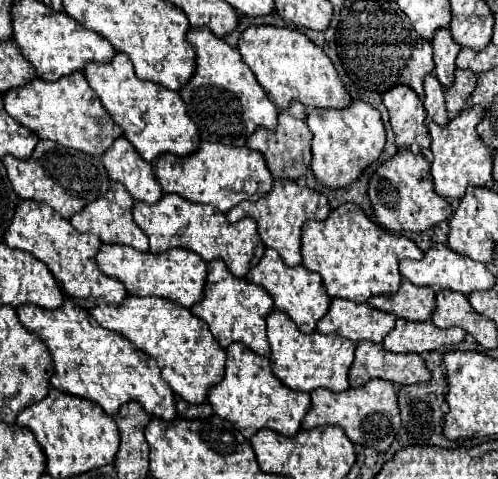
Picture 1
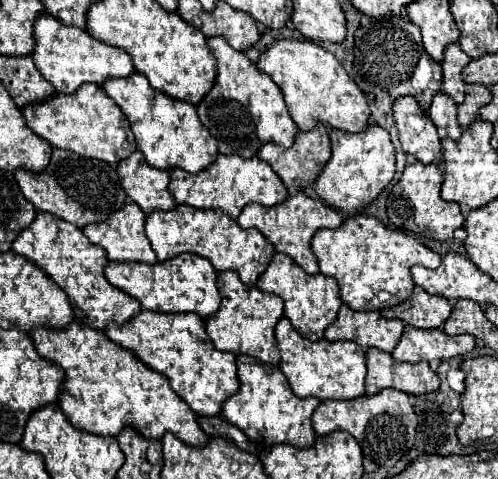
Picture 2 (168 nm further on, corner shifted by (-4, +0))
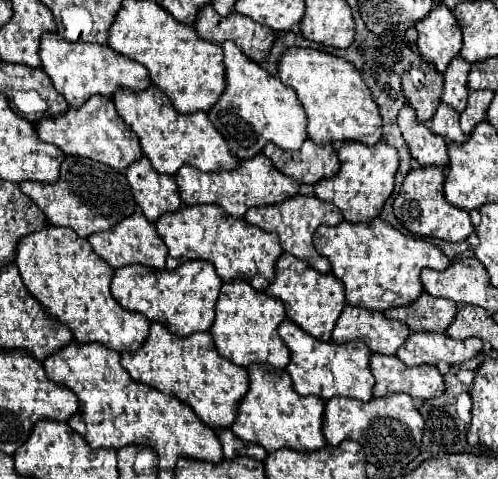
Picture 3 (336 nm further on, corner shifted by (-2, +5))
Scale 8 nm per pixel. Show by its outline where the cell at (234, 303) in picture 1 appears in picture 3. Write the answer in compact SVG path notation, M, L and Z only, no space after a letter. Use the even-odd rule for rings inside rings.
M246 281L224 283L218 303L216 303L216 321L210 329L214 343L222 357L228 357L238 367L250 367L252 363L268 363L276 369L284 369L290 361L290 351L284 341L278 337L278 325L286 319L282 301L268 297L264 291L254 291Z

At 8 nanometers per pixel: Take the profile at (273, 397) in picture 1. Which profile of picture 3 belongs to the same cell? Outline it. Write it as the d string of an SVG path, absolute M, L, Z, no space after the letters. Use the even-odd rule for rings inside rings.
M250 365L250 389L238 407L238 417L232 425L232 431L248 443L260 445L266 453L288 447L302 453L312 453L326 447L322 433L324 401L320 397L302 397L294 393L290 375L284 369L270 371L268 365Z

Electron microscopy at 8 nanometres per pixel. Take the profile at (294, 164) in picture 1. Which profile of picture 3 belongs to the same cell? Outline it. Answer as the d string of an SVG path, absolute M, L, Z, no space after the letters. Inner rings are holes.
M306 139L298 151L284 151L276 145L266 145L262 149L262 155L270 157L270 161L274 161L274 167L284 175L308 185L314 185L326 177L334 177L340 169L334 147L316 145L310 139Z

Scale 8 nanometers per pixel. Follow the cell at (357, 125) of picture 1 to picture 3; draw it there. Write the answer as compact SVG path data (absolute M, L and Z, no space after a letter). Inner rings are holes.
M350 141L338 147L338 157L342 165L338 175L316 183L316 197L328 203L334 203L342 211L346 221L368 223L382 213L386 199L394 191L394 177L398 171L398 153L384 141L374 147L366 147L362 143Z

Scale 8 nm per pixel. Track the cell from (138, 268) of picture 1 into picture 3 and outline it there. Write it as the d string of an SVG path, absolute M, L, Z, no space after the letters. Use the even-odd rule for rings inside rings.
M186 261L174 271L154 271L140 265L122 267L112 279L112 297L126 309L142 313L150 323L162 323L178 337L208 331L214 323L214 307L222 287L214 265L206 261Z

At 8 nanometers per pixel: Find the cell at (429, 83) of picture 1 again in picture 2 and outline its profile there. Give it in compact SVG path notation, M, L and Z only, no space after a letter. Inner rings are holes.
M442 90L434 94L434 100L432 100L430 110L428 110L428 116L432 118L432 122L442 132L446 132L448 138L452 138L452 140L460 138L462 128L460 128L460 124L456 120L456 102L452 102L452 98L448 98Z

